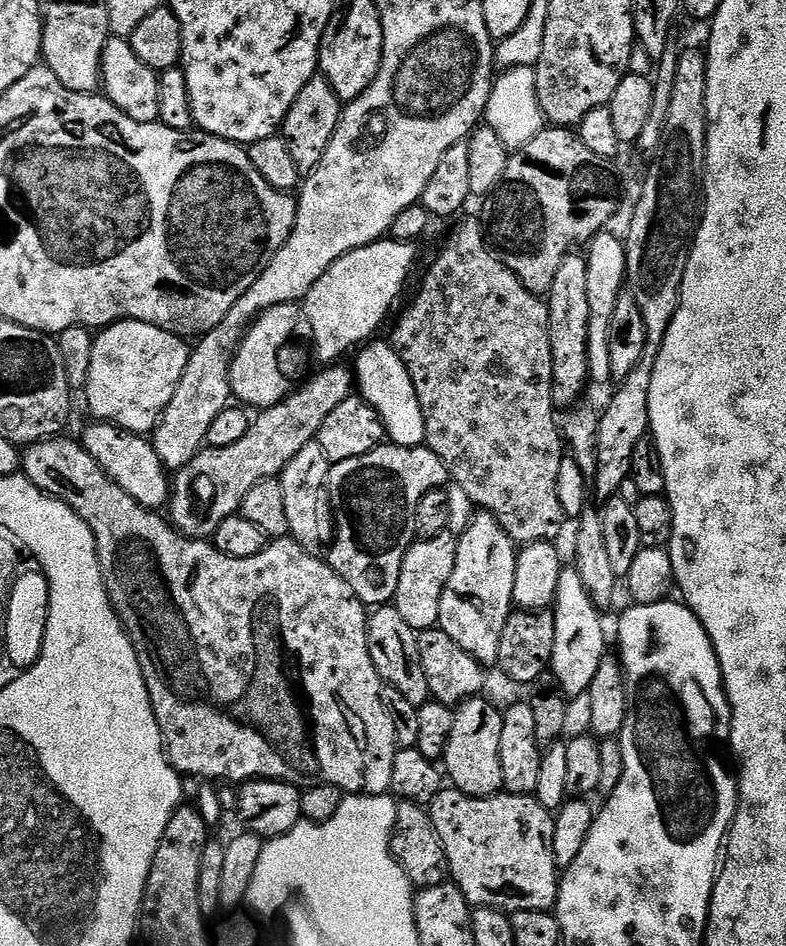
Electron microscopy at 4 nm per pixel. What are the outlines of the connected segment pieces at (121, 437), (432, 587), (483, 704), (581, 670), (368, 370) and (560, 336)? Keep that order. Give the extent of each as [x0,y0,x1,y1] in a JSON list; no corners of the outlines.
[[82,422,170,510],[394,531,457,634],[443,698,503,796],[550,566,606,697],[354,342,426,448],[546,254,592,406]]

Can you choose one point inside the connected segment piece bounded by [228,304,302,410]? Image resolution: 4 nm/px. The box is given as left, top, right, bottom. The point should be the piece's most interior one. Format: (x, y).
(252, 371)

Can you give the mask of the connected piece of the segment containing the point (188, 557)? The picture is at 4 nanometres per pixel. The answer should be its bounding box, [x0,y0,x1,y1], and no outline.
[100,522,398,795]

